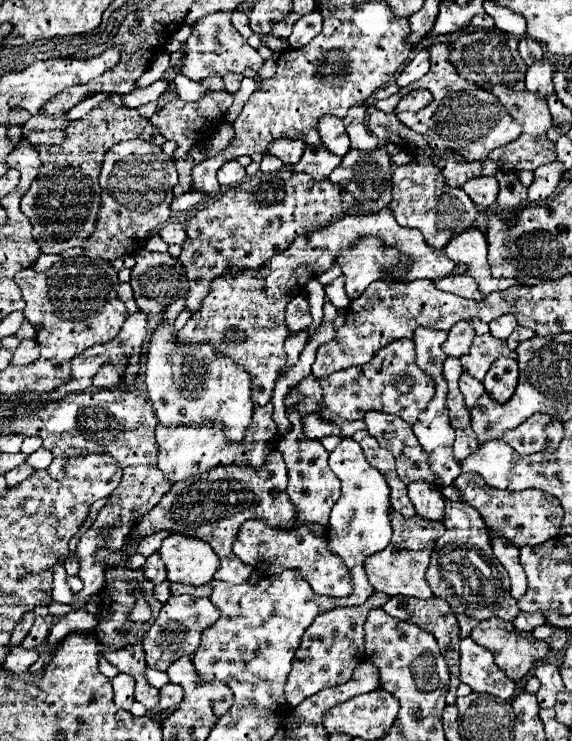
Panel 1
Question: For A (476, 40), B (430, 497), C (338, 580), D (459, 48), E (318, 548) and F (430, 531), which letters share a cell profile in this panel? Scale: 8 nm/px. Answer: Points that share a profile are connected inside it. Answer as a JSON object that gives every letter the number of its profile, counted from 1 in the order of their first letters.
{"A":1,"B":2,"C":3,"D":1,"E":3,"F":4}

